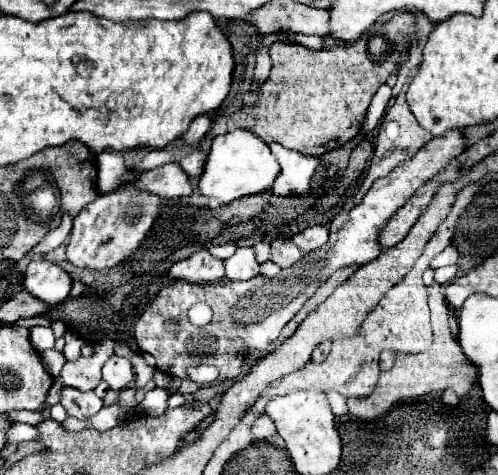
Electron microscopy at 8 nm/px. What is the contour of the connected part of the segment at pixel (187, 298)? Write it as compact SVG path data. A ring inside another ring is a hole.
M445 134L443 138L433 138L427 146L423 146L423 150L419 150L419 154L415 154L415 158L403 162L399 168L395 168L389 176L385 178L379 178L373 182L371 190L363 196L361 204L357 204L351 212L347 214L339 214L333 222L331 222L331 234L329 234L329 242L327 246L319 248L319 250L313 250L311 254L305 254L301 262L297 262L295 266L287 268L287 270L281 270L275 278L265 278L265 276L259 276L259 278L253 278L253 282L229 282L229 280L223 280L223 282L217 282L217 284L191 284L191 282L185 282L185 280L177 280L173 282L171 286L163 288L161 294L155 298L155 302L137 318L135 322L135 338L137 338L137 344L143 352L149 352L155 360L157 360L157 368L167 372L169 376L173 378L183 378L187 368L189 366L199 366L199 364L211 364L211 366L217 366L219 368L219 378L217 382L221 380L231 380L231 378L239 378L243 374L243 360L245 356L253 354L253 352L265 352L267 346L271 342L275 342L283 330L283 326L301 310L301 306L317 292L317 288L339 268L345 268L345 266L351 266L351 264L357 264L361 266L363 262L369 262L373 258L377 258L381 254L381 244L379 244L379 234L381 230L385 228L385 224L389 222L389 218L401 208L407 204L407 200L429 180L433 180L439 172L443 172L447 168L447 164L465 150L465 140L463 140L463 134ZM195 302L205 302L211 306L213 310L213 320L203 326L203 328L197 328L193 324L187 322L187 310L191 304ZM167 322L177 322L177 330L175 332L169 332L165 328Z

